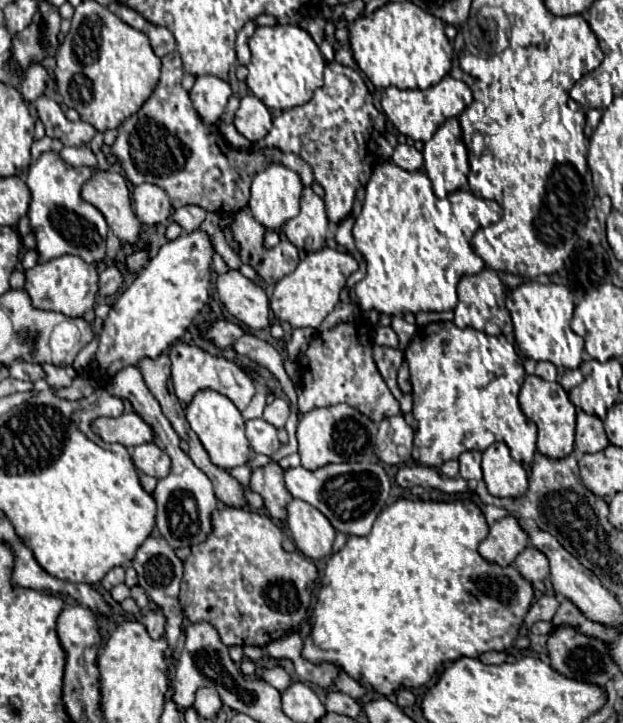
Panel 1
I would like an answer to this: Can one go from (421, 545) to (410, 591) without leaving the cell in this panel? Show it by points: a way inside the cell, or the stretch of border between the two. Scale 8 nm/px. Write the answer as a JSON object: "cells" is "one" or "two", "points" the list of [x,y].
{"cells":"one","points":[[417,580],[410,588]]}

